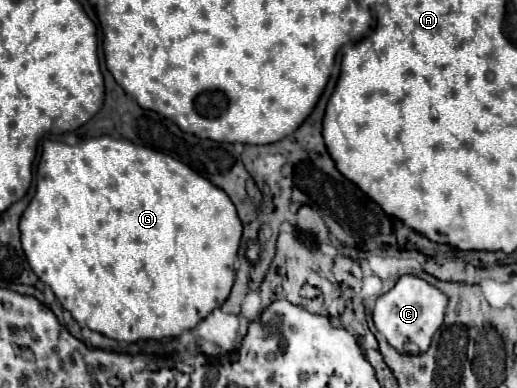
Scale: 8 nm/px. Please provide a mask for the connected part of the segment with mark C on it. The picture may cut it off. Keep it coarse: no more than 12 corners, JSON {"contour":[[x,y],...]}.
{"contour":[[416,275],[378,297],[376,329],[400,353],[424,353],[448,297]]}

